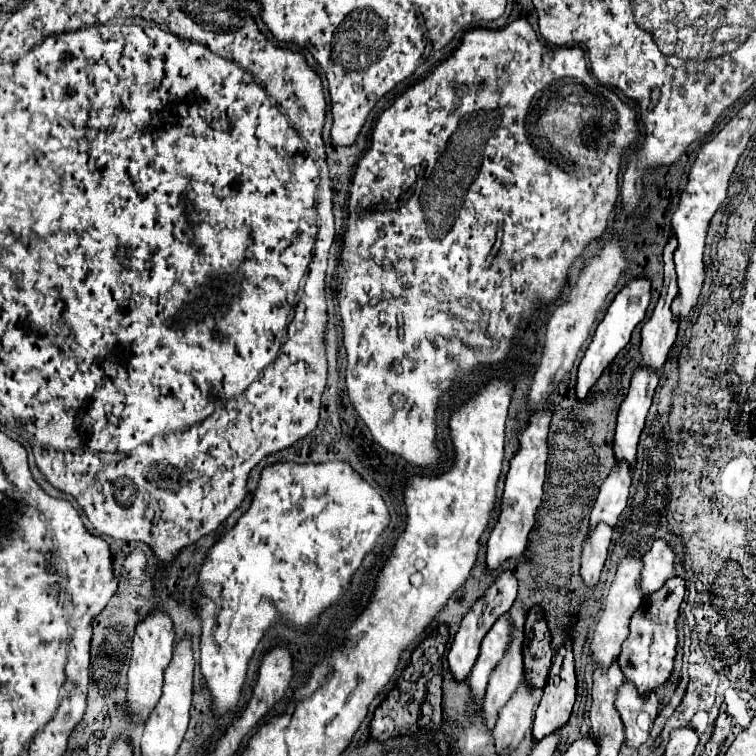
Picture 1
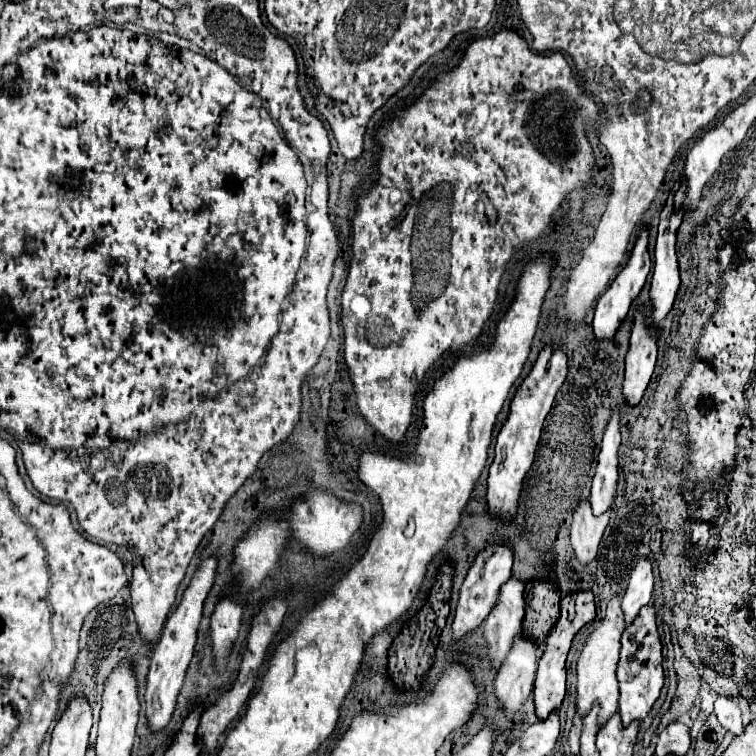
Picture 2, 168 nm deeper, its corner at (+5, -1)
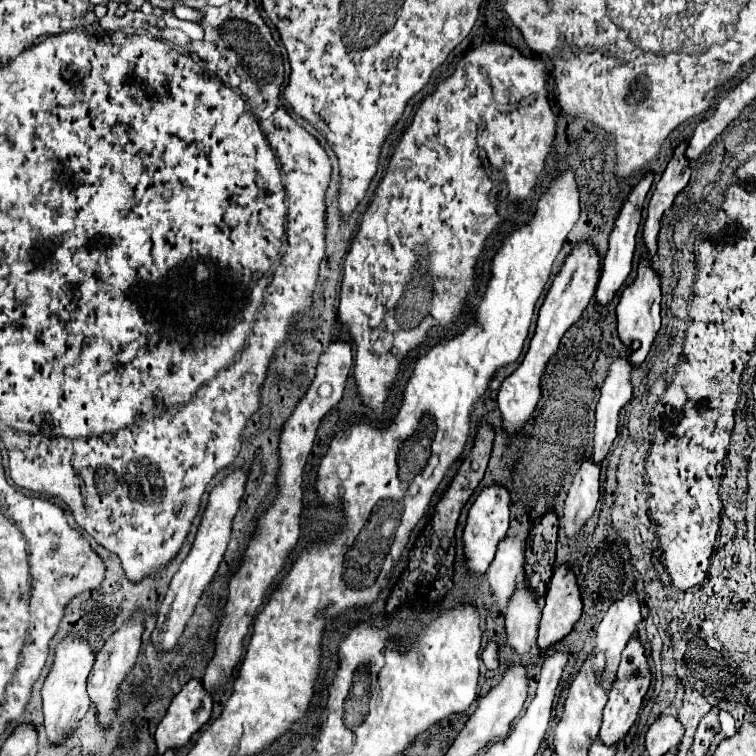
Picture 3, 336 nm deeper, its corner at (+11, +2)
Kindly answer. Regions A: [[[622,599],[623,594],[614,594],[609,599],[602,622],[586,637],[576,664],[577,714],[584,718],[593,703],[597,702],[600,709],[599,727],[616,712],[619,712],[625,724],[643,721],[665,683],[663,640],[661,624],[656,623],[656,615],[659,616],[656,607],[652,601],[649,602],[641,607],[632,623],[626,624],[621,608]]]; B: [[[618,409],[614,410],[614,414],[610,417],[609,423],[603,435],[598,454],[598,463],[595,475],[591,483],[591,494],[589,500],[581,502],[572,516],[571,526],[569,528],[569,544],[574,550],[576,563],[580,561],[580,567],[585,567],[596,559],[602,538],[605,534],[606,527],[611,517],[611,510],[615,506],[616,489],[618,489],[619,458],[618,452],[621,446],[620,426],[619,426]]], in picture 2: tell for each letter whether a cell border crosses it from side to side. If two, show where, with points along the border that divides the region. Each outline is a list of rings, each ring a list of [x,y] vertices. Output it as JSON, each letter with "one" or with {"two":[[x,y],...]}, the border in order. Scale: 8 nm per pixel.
{"A":{"two":[[627,624],[621,634],[615,671],[618,682],[618,711]]},"B":{"two":[[589,500],[590,509],[595,515],[609,511]]}}

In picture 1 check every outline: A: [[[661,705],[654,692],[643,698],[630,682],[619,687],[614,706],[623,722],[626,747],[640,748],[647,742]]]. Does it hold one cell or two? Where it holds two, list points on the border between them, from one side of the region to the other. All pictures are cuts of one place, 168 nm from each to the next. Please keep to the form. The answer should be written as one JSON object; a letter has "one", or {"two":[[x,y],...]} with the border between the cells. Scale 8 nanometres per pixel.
{"A":"one"}

